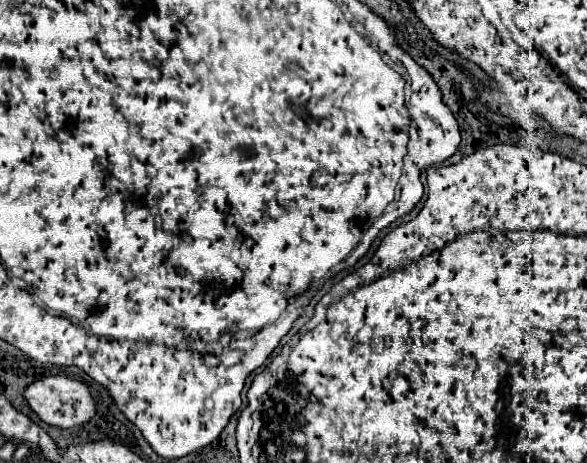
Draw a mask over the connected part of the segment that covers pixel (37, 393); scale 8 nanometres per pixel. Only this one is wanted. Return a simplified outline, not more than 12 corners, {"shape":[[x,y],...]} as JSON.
{"shape":[[51,375],[25,399],[47,425],[83,425],[95,399],[81,381]]}

